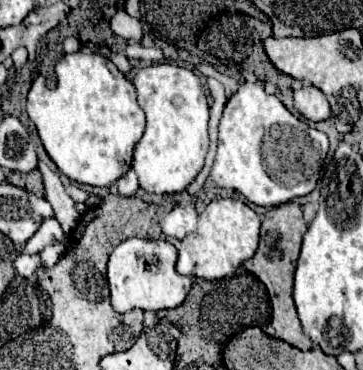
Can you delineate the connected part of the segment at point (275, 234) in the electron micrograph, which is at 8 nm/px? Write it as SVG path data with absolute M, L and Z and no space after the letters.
M286 202L280 206L270 208L264 214L262 230L260 230L260 246L256 254L250 260L250 272L260 278L260 282L268 290L270 306L272 306L272 316L266 324L266 334L280 338L300 350L308 350L310 344L306 344L306 334L302 332L296 306L292 300L292 282L294 282L294 270L296 270L296 258L300 254L300 244L302 236L306 232L306 222L302 220L302 210L294 202Z

